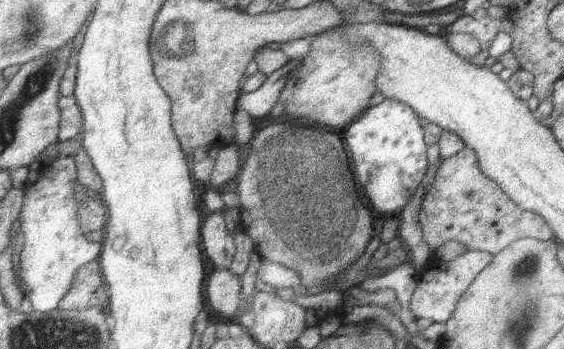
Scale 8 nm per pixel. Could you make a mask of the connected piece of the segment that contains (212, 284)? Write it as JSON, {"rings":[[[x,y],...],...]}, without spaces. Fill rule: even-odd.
{"rings":[[[215,271],[207,277],[205,283],[205,299],[213,311],[221,317],[235,319],[241,311],[241,277],[233,275],[231,271]]]}

